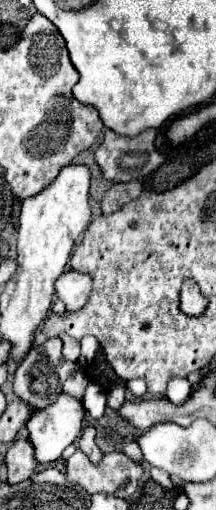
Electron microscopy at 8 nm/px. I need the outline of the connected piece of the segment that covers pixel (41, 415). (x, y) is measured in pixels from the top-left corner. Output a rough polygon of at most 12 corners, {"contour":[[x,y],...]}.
{"contour":[[61,394],[27,422],[37,464],[79,438],[83,404]]}

